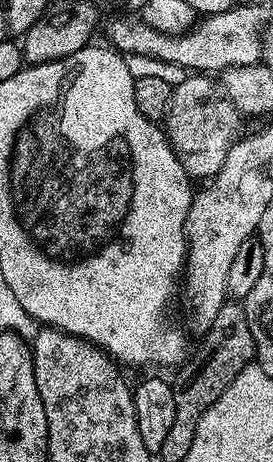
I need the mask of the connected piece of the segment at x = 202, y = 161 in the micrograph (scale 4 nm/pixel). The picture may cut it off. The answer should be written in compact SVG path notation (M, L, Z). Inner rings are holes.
M187 75L183 83L174 86L171 106L165 118L167 140L192 179L215 177L217 171L221 171L229 151L241 137L239 109L222 88L211 81L214 80L207 75Z

